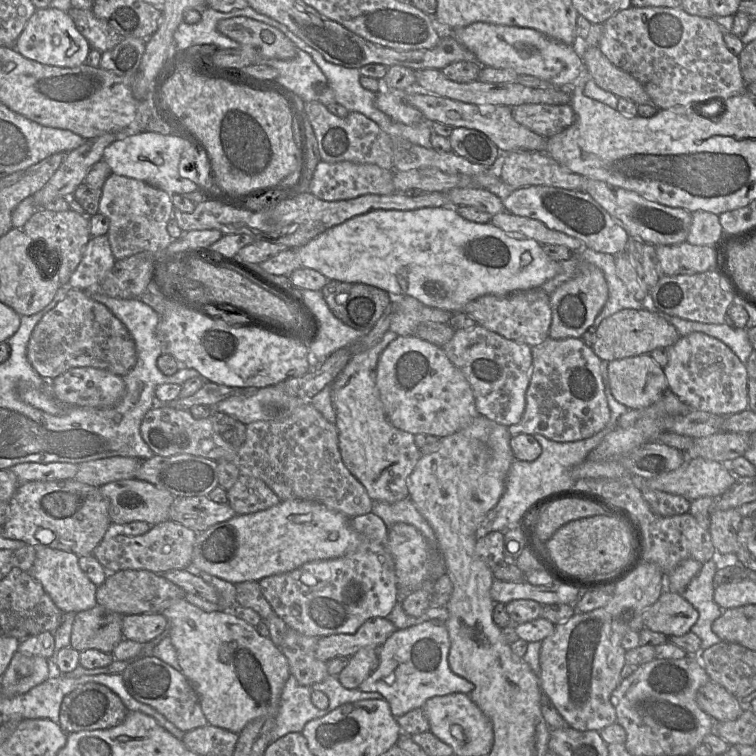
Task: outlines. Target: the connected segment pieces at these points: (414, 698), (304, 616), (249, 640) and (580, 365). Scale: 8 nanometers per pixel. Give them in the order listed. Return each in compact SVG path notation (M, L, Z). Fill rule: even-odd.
M421 619L417 624L397 629L378 649L379 666L359 686L362 692L379 692L389 703L395 718L422 708L425 702L436 696L452 693L469 695L474 685L453 673L449 667L450 637L446 626Z
M372 511L368 514L351 518L350 525L361 536L361 544L354 552L336 559L308 562L291 572L268 576L258 582L264 597L272 607L274 613L280 617L290 629L293 629L303 635L314 637L324 637L333 634L354 634L359 629L359 627L368 619L377 617L387 618L396 602L398 601L398 587L395 575L395 566L387 543L388 527L385 525L383 520L376 516Z
M185 598L177 600L162 614L167 619L168 637L176 650L180 671L197 693L209 724L239 734L254 719L276 717L290 667L286 656L270 638L259 635L254 626L237 618L233 610L206 612Z
M581 338L552 339L532 347L532 368L526 392L526 408L519 423L508 427L510 434L540 434L555 442L587 439L603 430L611 417L601 374L601 359Z

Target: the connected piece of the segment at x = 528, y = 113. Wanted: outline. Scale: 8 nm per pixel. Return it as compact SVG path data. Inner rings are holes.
M570 103L522 104L513 107L512 115L517 123L545 139L561 133L576 120Z

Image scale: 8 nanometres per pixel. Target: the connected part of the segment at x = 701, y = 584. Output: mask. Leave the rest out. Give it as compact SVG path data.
M717 557L703 563L700 571L681 594L699 613L698 620L691 627L691 631L700 638L701 650L705 650L721 641L712 631L712 623L723 612L713 598L713 578L720 566L721 561Z

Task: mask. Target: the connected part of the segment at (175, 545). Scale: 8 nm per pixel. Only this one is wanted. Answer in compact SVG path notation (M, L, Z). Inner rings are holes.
M172 520L155 524L142 535L126 536L113 532L105 536L94 548L92 556L108 573L121 570L147 570L162 574L170 570L190 568L197 532Z

